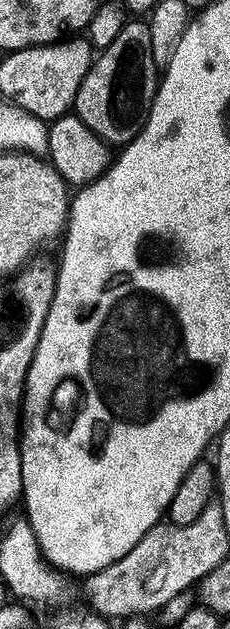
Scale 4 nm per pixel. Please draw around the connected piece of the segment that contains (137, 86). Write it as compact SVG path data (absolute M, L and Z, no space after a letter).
M127 19L124 30L116 34L112 46L95 55L84 82L74 99L73 111L88 129L107 145L125 146L138 137L148 122L154 95L158 93L160 66L152 58L152 34L149 23Z

